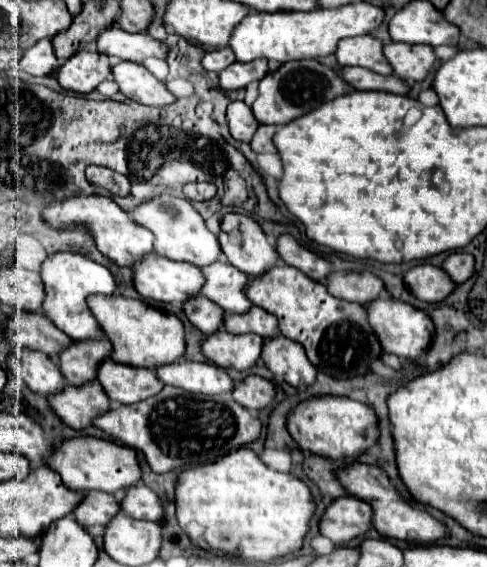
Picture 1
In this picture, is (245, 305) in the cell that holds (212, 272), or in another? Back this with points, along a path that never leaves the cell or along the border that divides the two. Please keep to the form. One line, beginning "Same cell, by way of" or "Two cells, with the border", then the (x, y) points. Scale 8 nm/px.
Same cell, by way of (216, 292)

